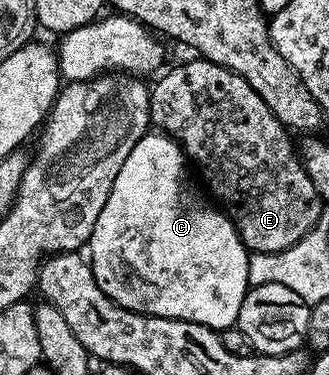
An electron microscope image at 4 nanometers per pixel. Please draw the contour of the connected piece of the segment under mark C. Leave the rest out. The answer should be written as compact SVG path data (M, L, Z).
M161 133L142 135L140 141L136 141L136 149L132 149L132 153L128 153L128 161L124 161L120 173L116 173L116 181L108 193L108 201L104 201L104 209L100 209L100 217L96 217L96 225L92 229L88 244L88 262L92 273L96 277L96 285L100 285L102 292L112 302L120 304L121 307L126 307L129 311L138 311L141 315L155 315L156 317L192 321L205 327L212 327L215 331L221 333L227 327L235 326L238 322L240 305L250 287L248 261L251 252L247 251L246 246L242 244L242 239L238 236L238 231L234 228L234 222L230 220L229 215L217 206L212 205L211 200L205 194L203 194L204 196L197 195L190 188L189 181L182 179L182 170L185 167L188 167L186 154L169 135Z

